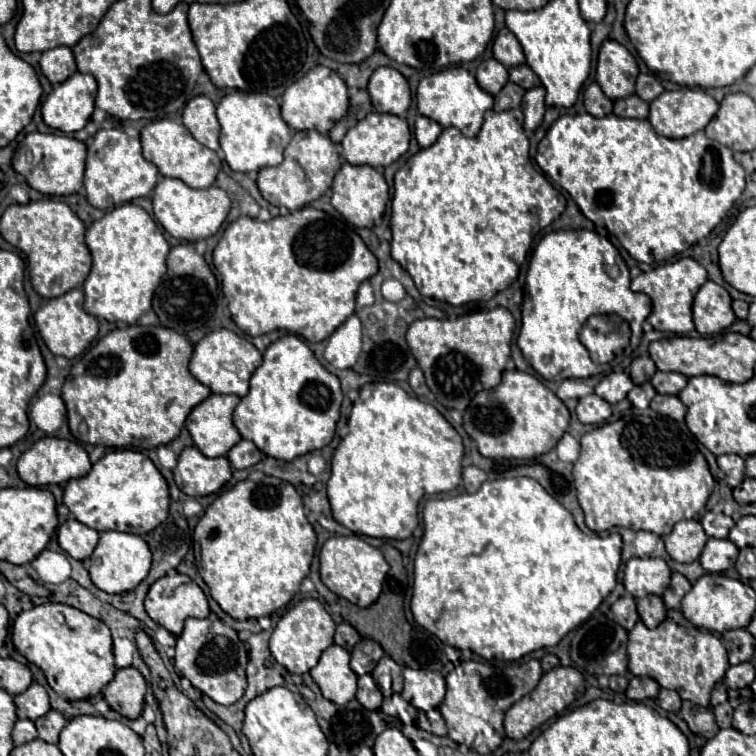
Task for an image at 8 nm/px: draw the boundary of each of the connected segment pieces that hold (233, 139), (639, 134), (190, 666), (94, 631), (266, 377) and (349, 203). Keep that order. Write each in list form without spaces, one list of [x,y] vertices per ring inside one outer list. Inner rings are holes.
[[[233,91],[217,103],[217,119],[221,125],[219,143],[225,153],[225,161],[233,171],[249,173],[261,167],[279,165],[283,149],[291,141],[291,129],[279,115],[279,103],[267,93]]]
[[[583,113],[583,115],[563,115],[563,117],[559,117],[549,127],[547,135],[541,139],[541,143],[537,147],[535,161],[537,161],[537,165],[541,167],[541,171],[547,177],[551,177],[557,185],[561,185],[571,195],[571,199],[585,213],[585,217],[595,223],[597,231],[605,229],[609,235],[615,235],[617,241],[629,251],[629,255],[635,261],[641,261],[641,263],[650,265],[661,264],[668,260],[669,257],[673,257],[677,253],[683,253],[685,249],[689,249],[691,245],[695,245],[699,239],[705,239],[711,233],[711,229],[727,215],[727,211],[731,209],[731,205],[735,203],[735,199],[739,199],[741,193],[743,193],[743,189],[745,189],[745,171],[735,161],[733,151],[729,147],[725,147],[725,145],[709,139],[703,131],[697,131],[697,133],[693,133],[689,137],[683,137],[683,139],[669,139],[669,137],[657,135],[647,119],[627,119],[627,117],[617,117],[613,113],[611,115],[605,115],[605,117],[593,117],[589,113]]]
[[[189,617],[185,621],[183,633],[177,637],[175,645],[175,671],[191,681],[201,693],[211,697],[215,703],[231,705],[243,697],[247,689],[247,649],[237,639],[237,633],[231,627],[223,627],[221,623],[213,623],[211,619],[195,619]]]
[[[43,603],[21,611],[13,621],[13,645],[19,655],[45,673],[51,689],[67,701],[97,695],[113,679],[117,669],[113,663],[109,627],[63,603]]]
[[[283,335],[275,343],[271,343],[263,353],[263,363],[257,367],[257,371],[251,377],[251,389],[249,393],[239,401],[233,413],[233,423],[243,439],[253,441],[259,451],[273,459],[291,461],[299,455],[311,453],[315,449],[321,449],[329,445],[335,433],[335,423],[339,419],[343,393],[339,387],[339,379],[329,373],[313,355],[313,351],[307,347],[307,343],[297,335]]]
[[[343,163],[339,173],[335,175],[331,191],[333,191],[331,205],[343,215],[345,221],[349,221],[355,227],[373,227],[375,219],[383,215],[385,205],[389,201],[389,189],[387,189],[383,175],[369,165]]]

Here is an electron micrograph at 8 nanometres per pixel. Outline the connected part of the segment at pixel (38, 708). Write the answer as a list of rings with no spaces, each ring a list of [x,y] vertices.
[[[31,683],[27,691],[19,693],[15,697],[15,707],[17,707],[19,719],[31,719],[31,721],[39,719],[41,715],[45,715],[51,709],[49,695],[39,683]]]

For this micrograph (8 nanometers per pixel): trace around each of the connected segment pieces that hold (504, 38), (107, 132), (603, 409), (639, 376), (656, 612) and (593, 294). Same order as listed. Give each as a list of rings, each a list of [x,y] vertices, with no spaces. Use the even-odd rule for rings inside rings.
[[[503,27],[493,39],[493,57],[501,61],[505,67],[515,67],[525,61],[525,55],[517,37],[507,27]]]
[[[101,129],[87,143],[87,159],[85,159],[85,179],[83,187],[87,193],[89,205],[97,209],[111,209],[121,203],[147,197],[159,179],[159,171],[153,163],[149,163],[141,155],[139,139],[129,137],[121,129]],[[115,139],[115,145],[109,141]]]
[[[591,393],[591,395],[583,397],[583,399],[579,399],[575,413],[577,413],[581,423],[599,425],[599,423],[605,423],[611,417],[611,405],[605,403],[595,393]]]
[[[637,357],[637,359],[633,359],[633,363],[631,363],[629,375],[631,375],[631,379],[633,379],[635,385],[641,385],[641,383],[649,381],[655,371],[657,371],[657,367],[655,367],[655,363],[651,361],[651,357]]]
[[[649,595],[649,597],[643,597],[643,599],[637,599],[637,611],[639,611],[641,621],[649,629],[657,627],[667,617],[667,609],[665,609],[663,599],[659,595]]]
[[[585,229],[551,231],[541,237],[529,259],[525,295],[517,345],[543,379],[555,381],[583,379],[601,373],[601,365],[591,361],[589,351],[577,337],[589,315],[621,315],[631,327],[631,347],[635,349],[643,335],[641,325],[651,311],[651,299],[645,293],[633,293],[629,289],[629,269],[615,245]]]

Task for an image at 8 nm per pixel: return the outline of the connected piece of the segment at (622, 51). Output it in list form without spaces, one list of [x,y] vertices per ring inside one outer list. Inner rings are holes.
[[[603,41],[597,57],[595,81],[609,99],[629,97],[635,89],[635,77],[639,75],[635,57],[617,41]]]

